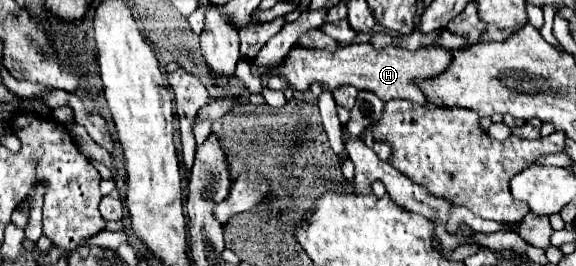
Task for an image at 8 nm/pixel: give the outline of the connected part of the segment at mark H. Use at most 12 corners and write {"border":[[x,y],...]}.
{"border":[[444,47],[292,49],[282,77],[304,91],[352,85],[430,105],[418,79],[452,63]]}

